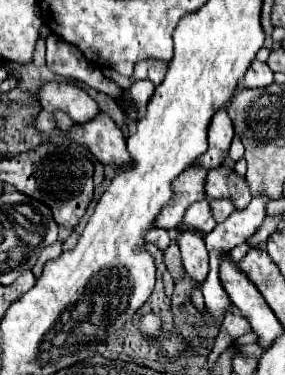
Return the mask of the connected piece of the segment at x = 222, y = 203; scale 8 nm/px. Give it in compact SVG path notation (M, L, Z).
M208 199L208 201L210 201L210 209L216 223L222 223L236 211L236 205L232 203L232 199Z

